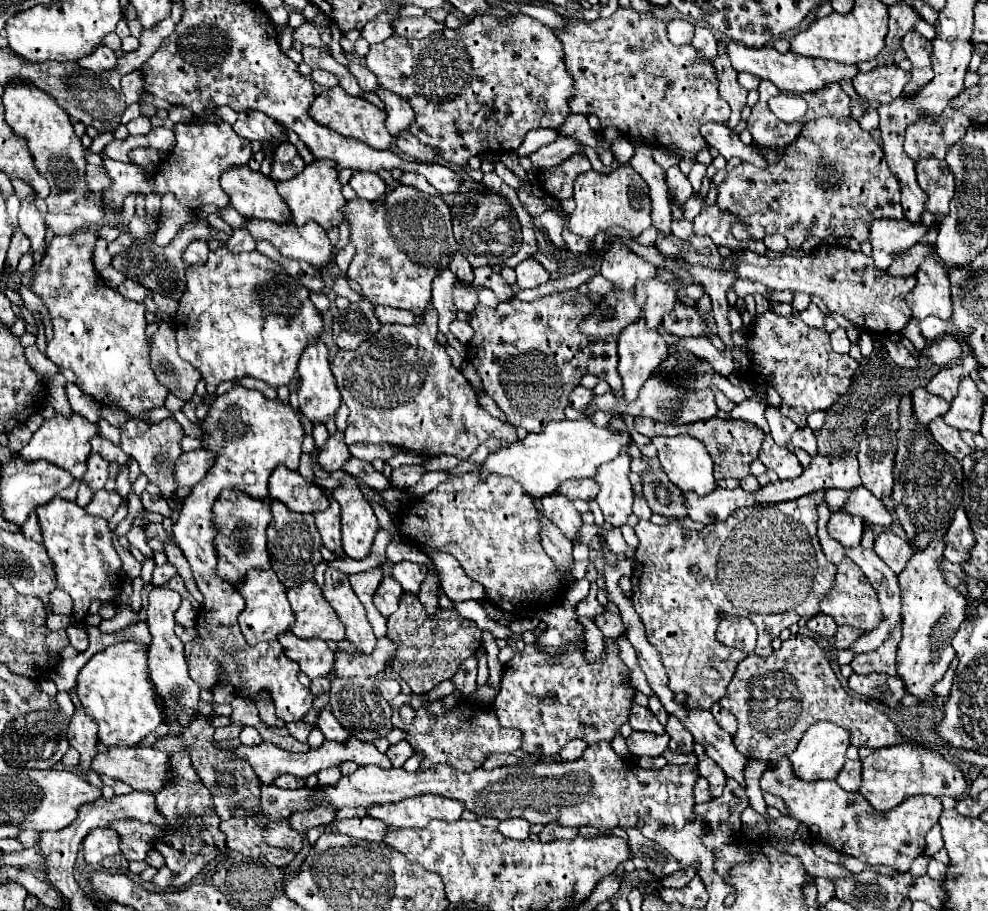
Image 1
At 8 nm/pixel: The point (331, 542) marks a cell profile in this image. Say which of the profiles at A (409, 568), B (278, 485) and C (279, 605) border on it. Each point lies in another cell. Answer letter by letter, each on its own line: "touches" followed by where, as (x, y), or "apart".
A: apart
B: touches (326, 507)
C: apart

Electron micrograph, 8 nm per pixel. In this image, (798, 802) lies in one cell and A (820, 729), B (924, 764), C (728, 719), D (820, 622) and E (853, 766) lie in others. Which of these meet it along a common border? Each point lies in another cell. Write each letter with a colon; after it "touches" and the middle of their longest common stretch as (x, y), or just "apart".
A: touches (805, 779)
B: touches (898, 805)
C: apart
D: apart
E: touches (842, 787)

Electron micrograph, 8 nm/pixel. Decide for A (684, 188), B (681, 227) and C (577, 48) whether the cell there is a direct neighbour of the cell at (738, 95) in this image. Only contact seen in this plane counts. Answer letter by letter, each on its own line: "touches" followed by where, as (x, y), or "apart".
A: apart
B: apart
C: touches (718, 90)

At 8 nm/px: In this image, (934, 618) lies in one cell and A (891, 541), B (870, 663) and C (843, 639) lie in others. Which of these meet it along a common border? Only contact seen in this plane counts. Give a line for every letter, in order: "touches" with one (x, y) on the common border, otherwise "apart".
A: touches (905, 564)
B: touches (897, 649)
C: apart

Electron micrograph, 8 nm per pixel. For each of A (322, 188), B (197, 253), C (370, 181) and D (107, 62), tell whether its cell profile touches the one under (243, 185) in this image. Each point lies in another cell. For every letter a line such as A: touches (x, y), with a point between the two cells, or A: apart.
A: touches (283, 201)
B: apart
C: apart
D: apart

